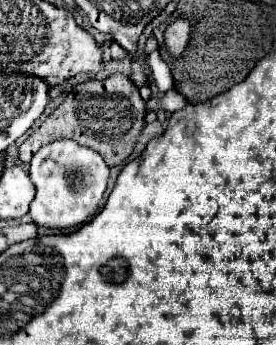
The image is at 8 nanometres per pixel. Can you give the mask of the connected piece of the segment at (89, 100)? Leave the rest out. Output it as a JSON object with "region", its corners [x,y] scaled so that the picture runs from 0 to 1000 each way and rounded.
{"region":[[[438,209],[402,214],[373,232],[315,232],[279,243],[228,296],[192,319],[192,330],[69,423],[69,464],[83,475],[112,470],[112,452],[163,417],[199,406],[272,406],[293,423],[315,423],[344,441],[359,441],[388,481],[409,487],[438,470],[453,470],[525,365],[518,342],[533,325],[533,296],[511,284],[496,249],[482,249],[482,232]]]}

